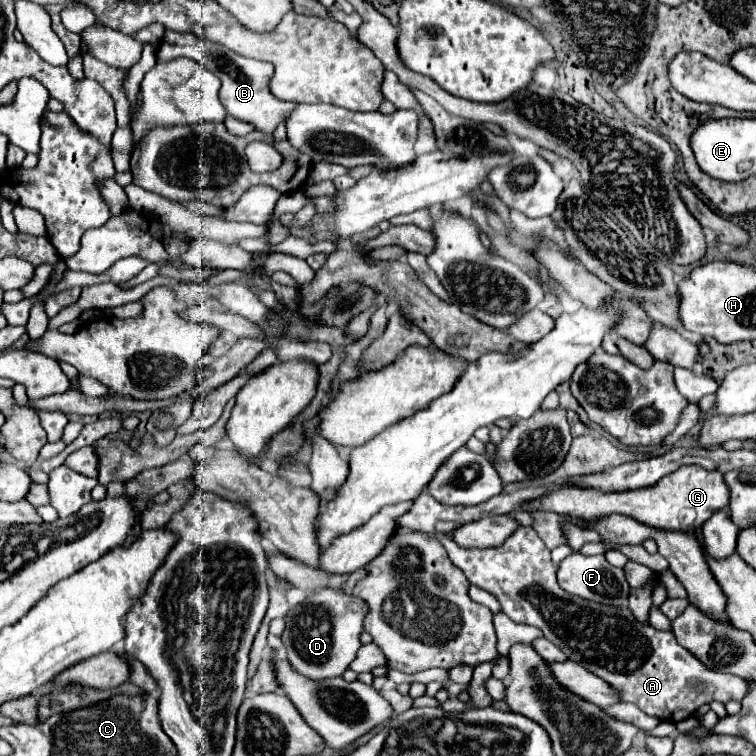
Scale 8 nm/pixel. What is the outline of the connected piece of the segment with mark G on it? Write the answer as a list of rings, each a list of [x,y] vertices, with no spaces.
[[[682,466],[682,468],[678,468],[676,472],[664,476],[664,478],[662,478],[656,486],[652,486],[652,488],[642,488],[642,490],[636,490],[636,492],[622,492],[622,494],[608,494],[608,496],[604,496],[604,492],[588,492],[588,488],[560,488],[560,492],[552,492],[552,496],[544,496],[544,500],[534,500],[532,504],[524,504],[524,510],[542,506],[542,508],[548,508],[550,512],[568,512],[570,516],[584,516],[584,520],[596,520],[596,516],[624,514],[624,516],[630,516],[630,518],[634,518],[634,520],[638,520],[638,522],[642,522],[642,524],[646,524],[646,526],[652,526],[652,528],[660,528],[660,530],[676,530],[676,532],[688,532],[688,530],[694,530],[694,528],[702,526],[708,518],[712,518],[714,512],[722,510],[722,508],[728,504],[728,500],[730,500],[730,492],[728,492],[728,486],[724,484],[724,478],[722,478],[720,472],[716,472],[716,470],[714,470],[714,472],[708,472],[708,470],[704,470],[702,466]]]

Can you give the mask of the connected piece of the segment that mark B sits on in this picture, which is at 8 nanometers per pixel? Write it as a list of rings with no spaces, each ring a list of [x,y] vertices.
[[[164,30],[164,36],[158,46],[158,62],[168,62],[174,58],[192,58],[194,62],[212,70],[222,80],[220,98],[222,98],[222,104],[228,110],[228,114],[236,116],[238,120],[248,120],[250,124],[256,126],[256,130],[272,134],[274,128],[292,114],[292,108],[296,108],[296,102],[284,102],[284,100],[278,100],[276,96],[272,96],[268,84],[274,74],[274,66],[270,62],[244,58],[244,56],[224,48],[222,44],[210,42],[194,32]]]

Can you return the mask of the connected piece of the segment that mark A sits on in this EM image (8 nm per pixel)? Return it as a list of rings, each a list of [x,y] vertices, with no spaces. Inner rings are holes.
[[[518,526],[516,532],[498,548],[466,550],[466,548],[460,548],[450,536],[444,536],[442,544],[452,564],[456,564],[466,574],[470,584],[480,586],[488,590],[490,594],[494,594],[506,616],[510,616],[514,622],[540,628],[544,636],[568,656],[568,660],[578,662],[586,670],[600,676],[620,694],[620,702],[632,702],[640,710],[644,710],[648,716],[656,716],[666,722],[672,722],[672,720],[680,722],[692,716],[702,704],[710,704],[712,700],[718,700],[722,704],[726,704],[728,700],[740,702],[744,698],[744,692],[748,692],[748,684],[744,678],[708,670],[696,656],[692,656],[686,648],[682,648],[676,642],[672,632],[662,632],[662,630],[652,628],[650,624],[638,622],[628,606],[606,606],[606,604],[598,604],[598,602],[590,602],[590,600],[566,594],[556,582],[556,568],[552,564],[550,550],[540,540],[540,536],[536,536],[532,528]]]

